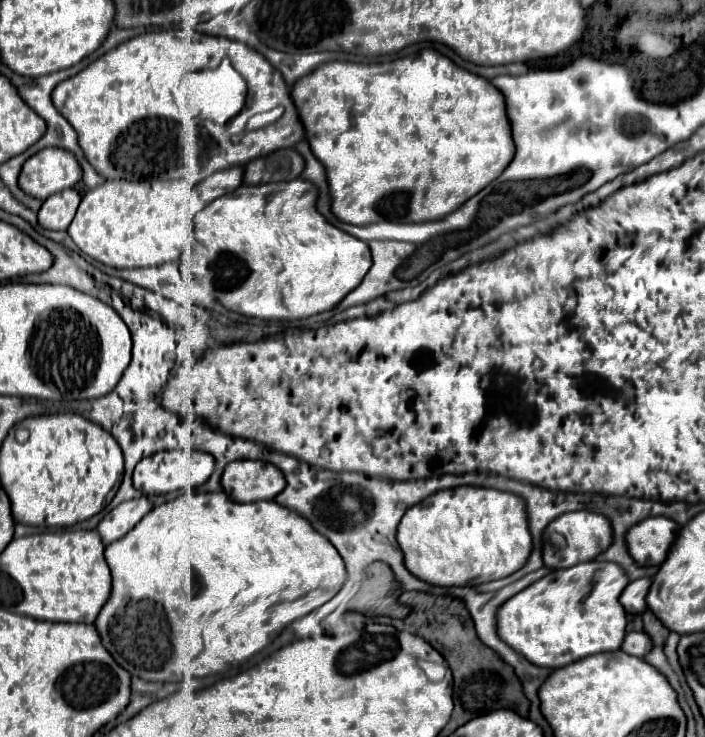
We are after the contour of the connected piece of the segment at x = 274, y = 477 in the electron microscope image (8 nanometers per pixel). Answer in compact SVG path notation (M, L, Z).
M232 461L222 475L224 493L238 503L274 499L284 487L282 471L266 461Z

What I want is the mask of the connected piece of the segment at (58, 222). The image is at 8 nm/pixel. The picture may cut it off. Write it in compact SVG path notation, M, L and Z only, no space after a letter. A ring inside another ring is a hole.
M64 189L48 197L38 211L40 227L50 231L66 231L76 215L78 205L80 205L80 195L74 189Z

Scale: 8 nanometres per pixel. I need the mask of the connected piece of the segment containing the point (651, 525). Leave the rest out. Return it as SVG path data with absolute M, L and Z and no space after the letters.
M648 517L626 533L626 545L630 557L642 565L662 565L680 525L670 521L668 517Z

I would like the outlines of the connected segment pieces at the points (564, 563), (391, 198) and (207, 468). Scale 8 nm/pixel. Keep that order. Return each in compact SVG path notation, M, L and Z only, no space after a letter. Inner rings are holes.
M590 511L564 513L562 517L554 519L544 529L544 537L542 537L542 543L544 543L544 547L542 547L544 565L548 569L556 571L556 569L574 567L574 565L584 563L584 561L594 561L606 547L610 547L610 541L612 541L612 525L600 513L590 513ZM560 535L566 539L566 547L560 547L560 543L558 543Z
M422 49L416 55L396 59L390 63L352 63L352 61L328 61L318 65L312 73L306 77L300 77L292 89L290 89L292 101L298 109L300 121L306 131L306 139L310 149L314 151L314 157L322 163L326 171L326 179L330 183L330 197L332 197L332 213L350 225L368 225L368 223L380 223L380 221L434 221L450 215L456 211L464 201L468 201L474 193L482 191L490 181L502 173L502 169L510 163L510 157L514 153L514 145L510 145L510 125L506 125L506 111L502 109L502 95L494 85L478 75L472 75L460 67L456 67L448 57L434 49Z
M158 451L150 457L144 457L136 469L134 469L134 487L142 491L144 495L162 495L178 489L188 489L188 487L198 487L210 479L214 473L214 457L202 451Z

